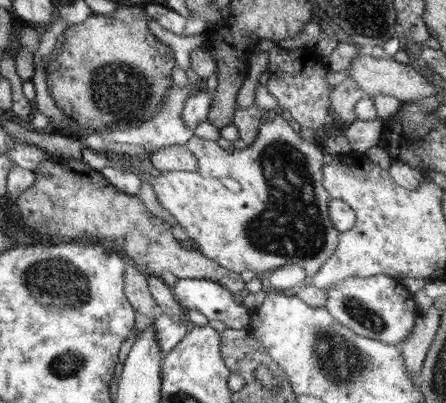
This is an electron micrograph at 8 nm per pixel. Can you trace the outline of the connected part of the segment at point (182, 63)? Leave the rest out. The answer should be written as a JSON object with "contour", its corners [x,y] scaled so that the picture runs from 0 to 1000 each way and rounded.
{"contour":[[[345,50],[332,52],[332,69],[359,104],[386,119],[395,164],[415,179],[430,166],[428,132],[453,119],[466,104],[466,92],[457,82],[437,89],[399,89],[399,84],[361,69]]]}

